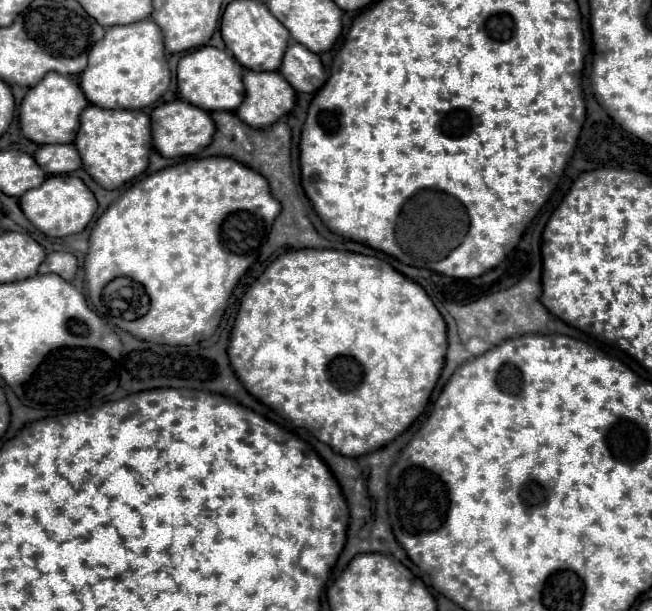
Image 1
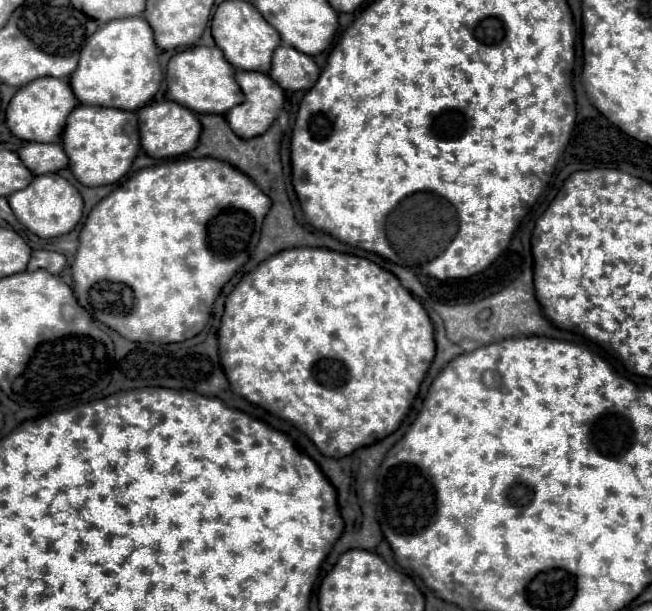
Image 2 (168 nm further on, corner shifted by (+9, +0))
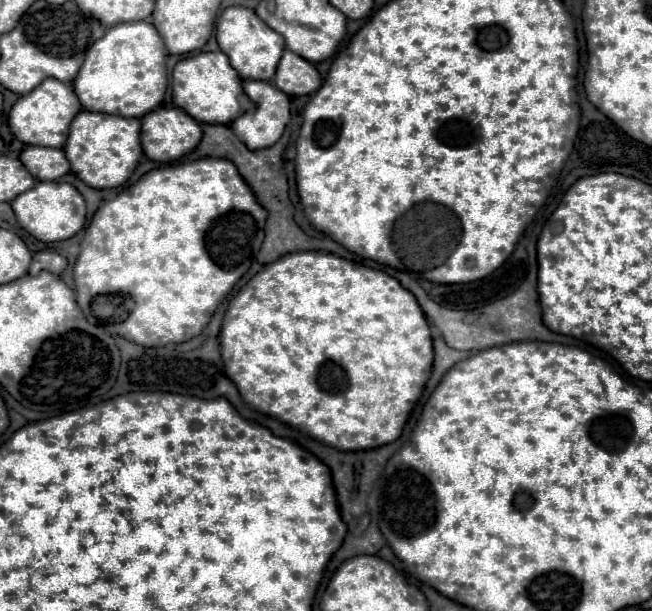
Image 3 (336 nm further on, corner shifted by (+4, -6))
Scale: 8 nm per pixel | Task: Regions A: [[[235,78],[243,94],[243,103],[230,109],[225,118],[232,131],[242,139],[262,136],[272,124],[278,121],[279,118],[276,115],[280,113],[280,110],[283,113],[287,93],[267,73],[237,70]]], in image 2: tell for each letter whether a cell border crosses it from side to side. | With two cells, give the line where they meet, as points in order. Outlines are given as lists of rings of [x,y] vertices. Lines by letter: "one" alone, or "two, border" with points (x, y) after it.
A: one

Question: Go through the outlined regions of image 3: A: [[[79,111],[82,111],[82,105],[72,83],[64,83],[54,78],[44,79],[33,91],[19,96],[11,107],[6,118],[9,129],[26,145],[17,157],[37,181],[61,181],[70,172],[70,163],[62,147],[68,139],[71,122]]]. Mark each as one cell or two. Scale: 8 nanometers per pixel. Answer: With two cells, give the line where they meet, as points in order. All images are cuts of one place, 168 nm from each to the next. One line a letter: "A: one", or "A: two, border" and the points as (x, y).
A: two, border (26, 146), (32, 144), (61, 148)

